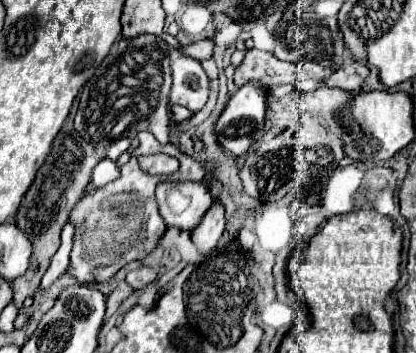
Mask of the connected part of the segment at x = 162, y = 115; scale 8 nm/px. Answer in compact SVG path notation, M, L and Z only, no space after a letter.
M143 34L135 40L119 38L81 92L75 130L93 146L103 148L111 146L119 138L137 134L139 130L149 130L161 144L167 144L171 124L169 90L169 44L155 34Z

